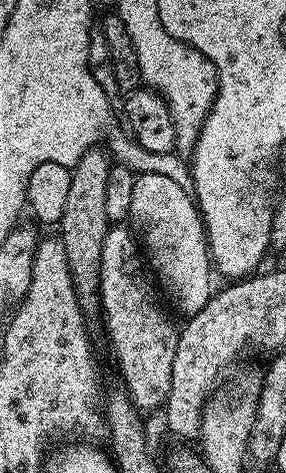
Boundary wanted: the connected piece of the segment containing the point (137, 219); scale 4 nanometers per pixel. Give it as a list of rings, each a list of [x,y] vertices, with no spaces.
[[[140,174],[135,182],[128,219],[134,224],[132,227],[143,245],[148,267],[160,291],[164,295],[166,292],[186,317],[203,310],[215,285],[209,242],[205,239],[205,222],[194,197],[183,194],[183,189],[163,174]]]

